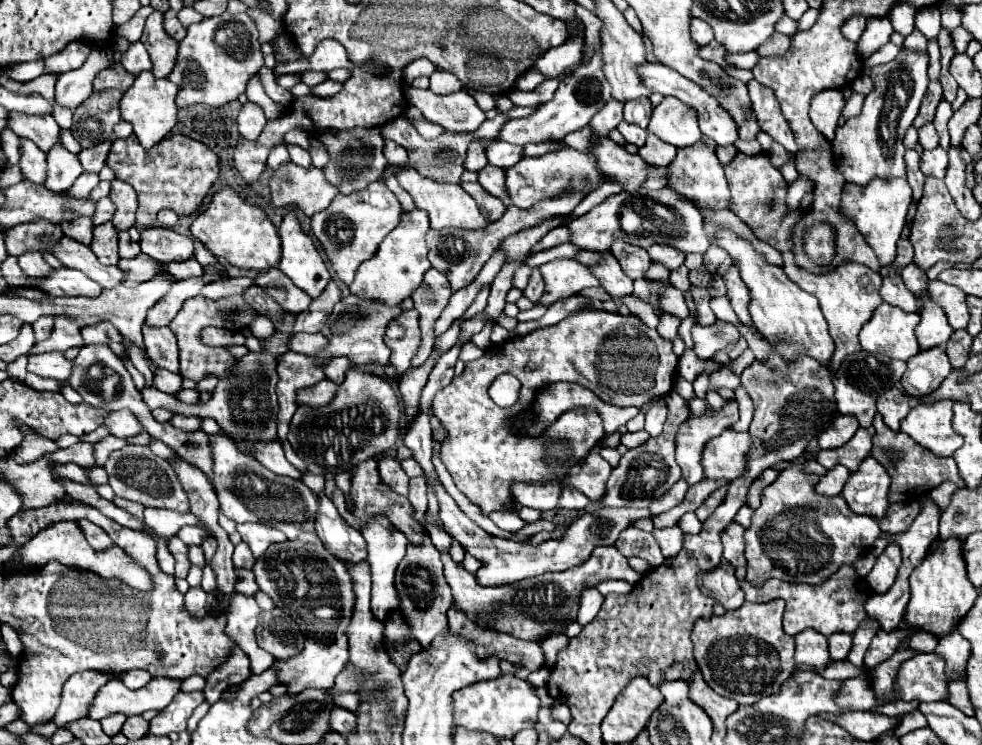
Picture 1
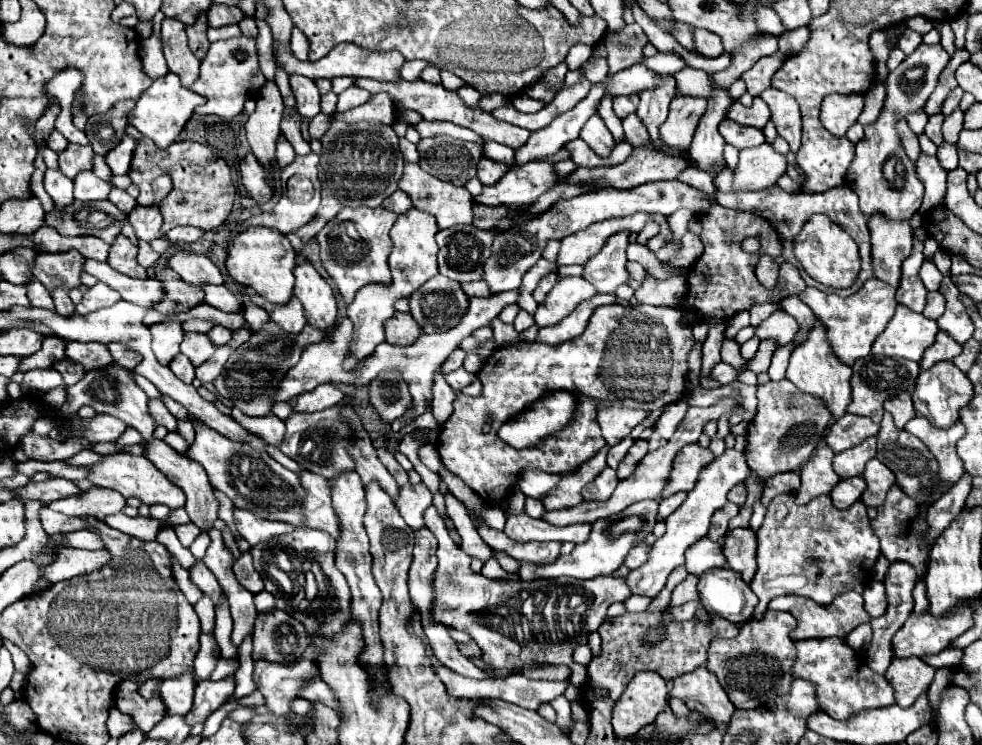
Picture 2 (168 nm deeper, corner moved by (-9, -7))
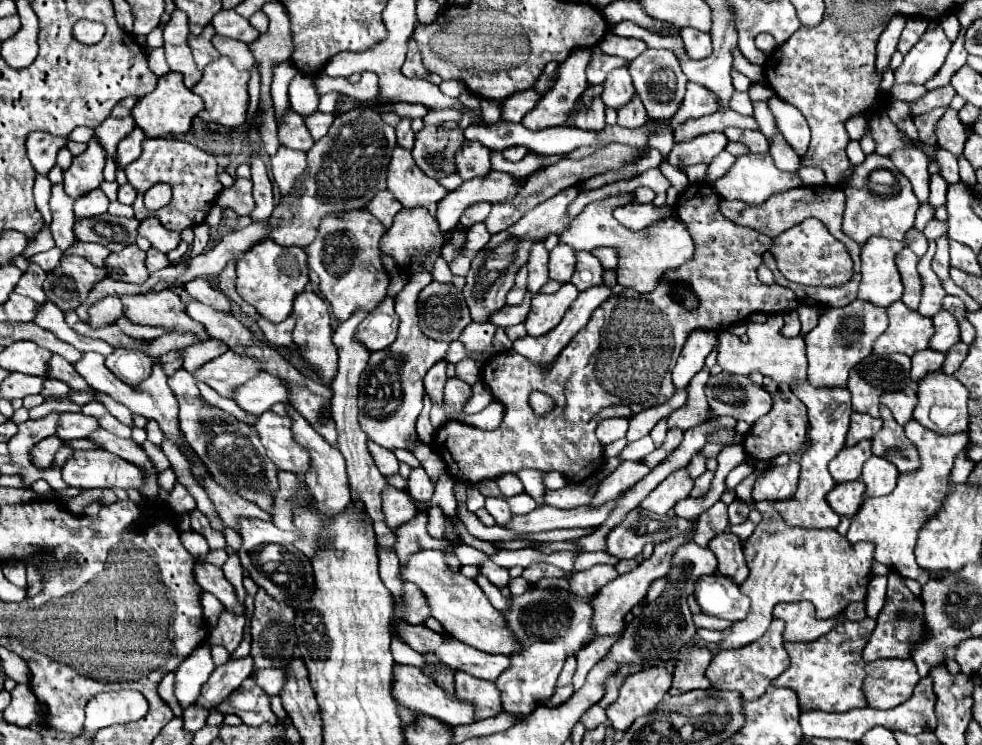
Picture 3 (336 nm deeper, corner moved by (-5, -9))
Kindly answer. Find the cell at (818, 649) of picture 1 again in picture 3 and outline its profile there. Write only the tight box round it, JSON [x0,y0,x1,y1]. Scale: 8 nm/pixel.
[775,619,875,711]

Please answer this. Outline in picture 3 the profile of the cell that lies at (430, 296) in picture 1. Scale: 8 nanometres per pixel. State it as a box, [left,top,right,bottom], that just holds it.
[417,281,471,341]

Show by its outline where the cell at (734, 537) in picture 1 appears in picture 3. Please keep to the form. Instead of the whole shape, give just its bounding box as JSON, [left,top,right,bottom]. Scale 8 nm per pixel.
[709,533,749,583]

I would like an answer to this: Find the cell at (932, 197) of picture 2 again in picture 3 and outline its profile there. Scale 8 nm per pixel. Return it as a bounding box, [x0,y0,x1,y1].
[891,147,929,203]

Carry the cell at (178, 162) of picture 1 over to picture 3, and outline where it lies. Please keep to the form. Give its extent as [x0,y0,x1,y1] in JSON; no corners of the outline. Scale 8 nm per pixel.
[125,139,223,231]

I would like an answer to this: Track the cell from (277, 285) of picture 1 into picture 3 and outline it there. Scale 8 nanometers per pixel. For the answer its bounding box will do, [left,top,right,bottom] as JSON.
[257,313,295,347]

